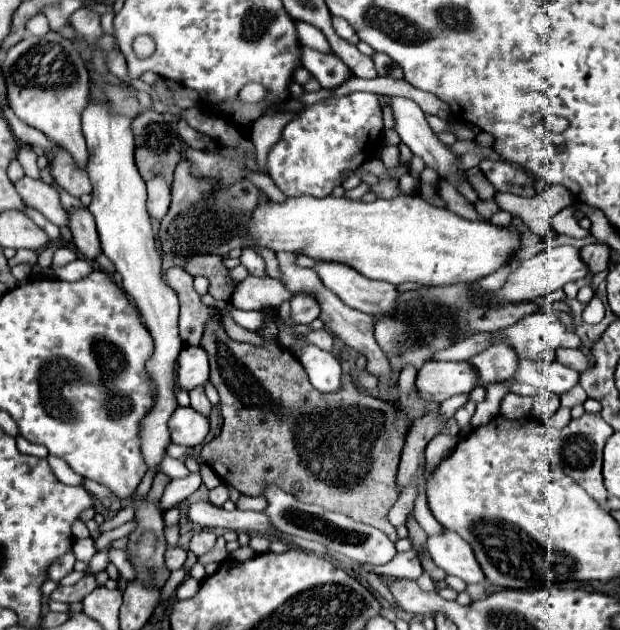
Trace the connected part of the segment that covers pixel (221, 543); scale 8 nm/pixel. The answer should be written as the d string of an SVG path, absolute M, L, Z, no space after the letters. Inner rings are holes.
M223 536L218 537L214 549L212 549L212 551L209 553L199 557L198 561L204 566L210 562L221 563L230 555L226 549L226 544L227 542Z

